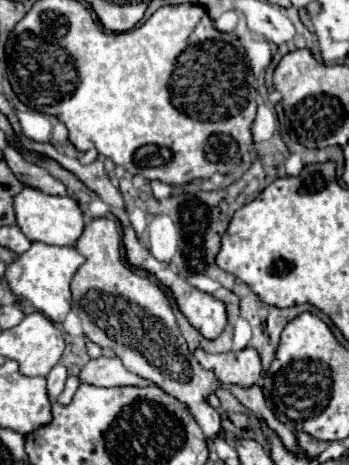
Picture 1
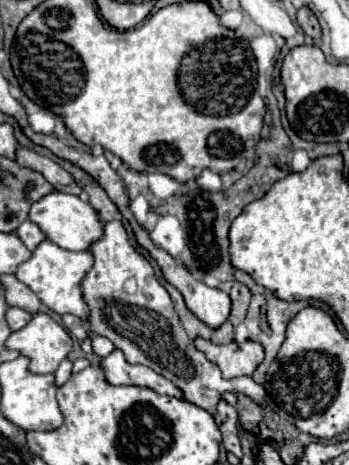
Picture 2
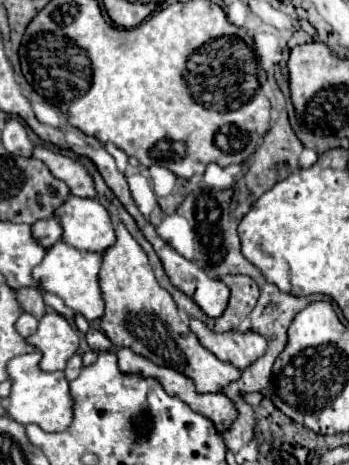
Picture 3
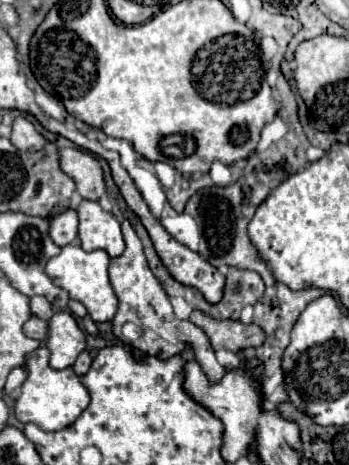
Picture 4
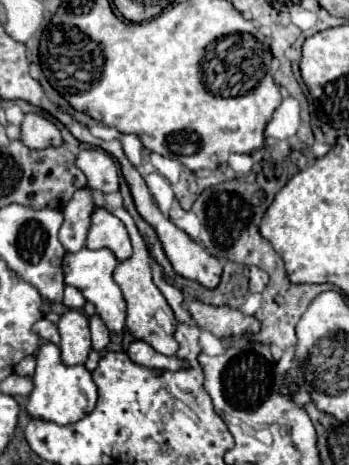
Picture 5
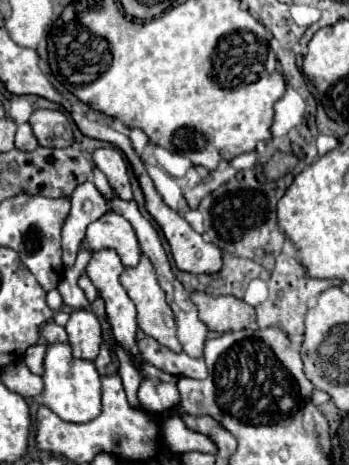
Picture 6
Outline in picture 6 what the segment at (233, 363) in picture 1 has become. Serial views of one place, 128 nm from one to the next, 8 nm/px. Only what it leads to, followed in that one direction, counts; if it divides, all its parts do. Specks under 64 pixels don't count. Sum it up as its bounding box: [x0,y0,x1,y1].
[192,292,256,332]

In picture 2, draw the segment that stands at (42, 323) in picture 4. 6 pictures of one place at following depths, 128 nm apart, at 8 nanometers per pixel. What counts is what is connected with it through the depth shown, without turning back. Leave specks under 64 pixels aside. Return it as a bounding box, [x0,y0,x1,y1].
[6,308,32,330]

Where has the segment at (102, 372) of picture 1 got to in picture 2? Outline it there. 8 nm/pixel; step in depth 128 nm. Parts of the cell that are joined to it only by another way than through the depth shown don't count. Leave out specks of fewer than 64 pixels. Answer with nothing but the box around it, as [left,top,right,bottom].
[100,350,184,398]

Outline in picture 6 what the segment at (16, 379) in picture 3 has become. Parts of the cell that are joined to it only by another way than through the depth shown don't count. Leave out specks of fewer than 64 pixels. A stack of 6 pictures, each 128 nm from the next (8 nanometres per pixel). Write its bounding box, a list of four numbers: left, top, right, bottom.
[42,344,102,422]

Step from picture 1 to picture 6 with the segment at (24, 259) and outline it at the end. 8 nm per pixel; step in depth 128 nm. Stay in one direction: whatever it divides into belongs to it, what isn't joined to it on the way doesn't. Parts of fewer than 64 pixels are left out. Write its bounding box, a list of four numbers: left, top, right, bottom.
[86,250,144,364]

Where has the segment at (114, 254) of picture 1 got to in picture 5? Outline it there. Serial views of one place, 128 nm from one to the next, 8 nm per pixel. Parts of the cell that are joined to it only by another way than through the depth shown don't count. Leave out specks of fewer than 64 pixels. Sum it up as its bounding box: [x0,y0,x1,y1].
[108,206,178,356]

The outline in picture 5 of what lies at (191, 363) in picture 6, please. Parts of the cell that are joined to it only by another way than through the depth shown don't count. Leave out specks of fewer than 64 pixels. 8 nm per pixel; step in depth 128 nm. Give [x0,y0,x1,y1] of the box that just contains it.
[128,340,190,370]

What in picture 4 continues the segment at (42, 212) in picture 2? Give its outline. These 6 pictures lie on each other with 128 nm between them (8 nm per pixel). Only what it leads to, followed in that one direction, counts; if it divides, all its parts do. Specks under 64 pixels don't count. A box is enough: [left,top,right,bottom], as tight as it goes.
[76,200,124,258]

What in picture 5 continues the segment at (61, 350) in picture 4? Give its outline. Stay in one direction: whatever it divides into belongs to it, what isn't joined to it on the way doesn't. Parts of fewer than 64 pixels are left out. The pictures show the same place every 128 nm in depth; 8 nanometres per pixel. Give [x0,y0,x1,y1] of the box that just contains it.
[60,310,92,366]

